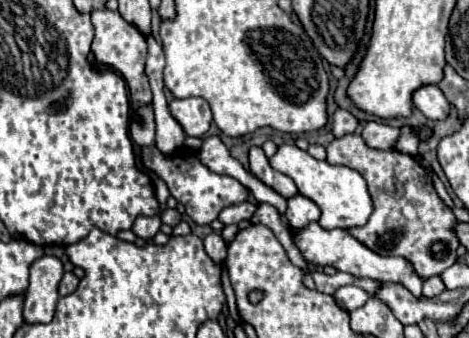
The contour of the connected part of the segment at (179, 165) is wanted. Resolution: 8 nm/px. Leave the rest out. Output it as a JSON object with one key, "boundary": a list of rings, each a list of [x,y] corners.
{"boundary":[[[143,147],[141,149],[143,165],[149,171],[153,171],[155,175],[159,175],[169,185],[171,195],[177,199],[177,203],[181,203],[185,207],[187,215],[197,225],[209,225],[211,221],[217,219],[217,215],[219,215],[219,211],[223,207],[229,207],[229,205],[235,205],[235,203],[243,203],[247,199],[247,187],[243,187],[237,179],[207,171],[207,167],[203,167],[199,163],[199,159],[195,159],[195,155],[197,153],[189,153],[183,147],[171,157],[163,157],[157,147]]]}

